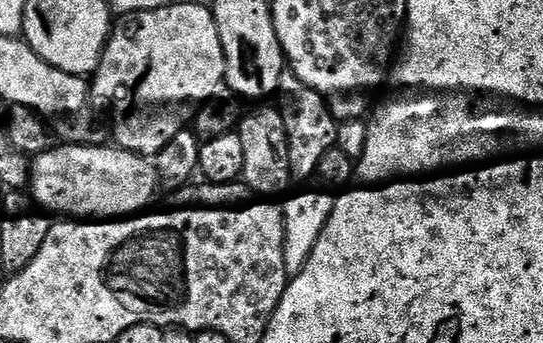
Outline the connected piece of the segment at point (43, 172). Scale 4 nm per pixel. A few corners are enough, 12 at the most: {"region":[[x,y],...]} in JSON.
{"region":[[59,143],[31,161],[34,204],[63,219],[138,215],[148,158]]}

